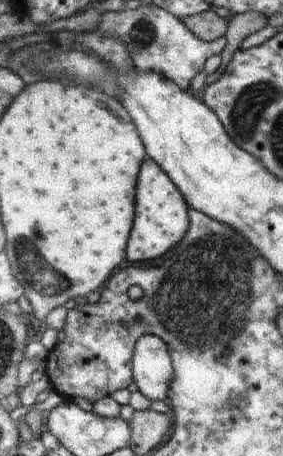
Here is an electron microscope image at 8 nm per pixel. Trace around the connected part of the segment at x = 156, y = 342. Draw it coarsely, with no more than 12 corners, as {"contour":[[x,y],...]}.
{"contour":[[143,335],[132,362],[136,388],[167,402],[175,378],[170,348]]}

